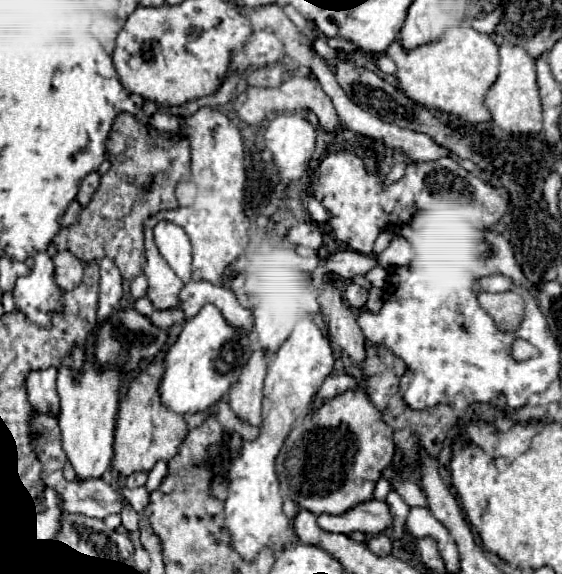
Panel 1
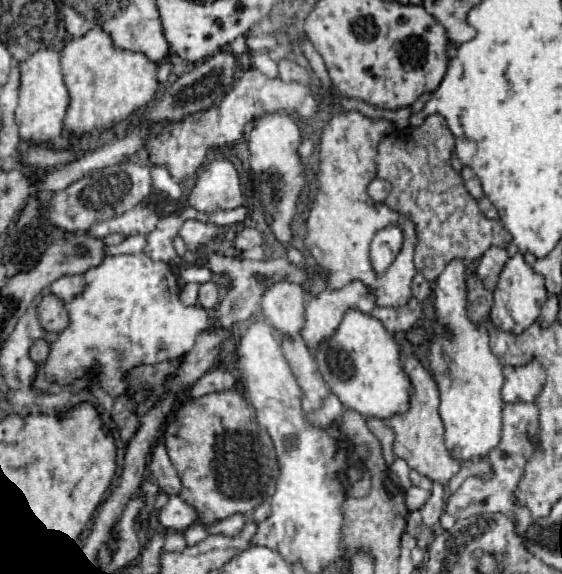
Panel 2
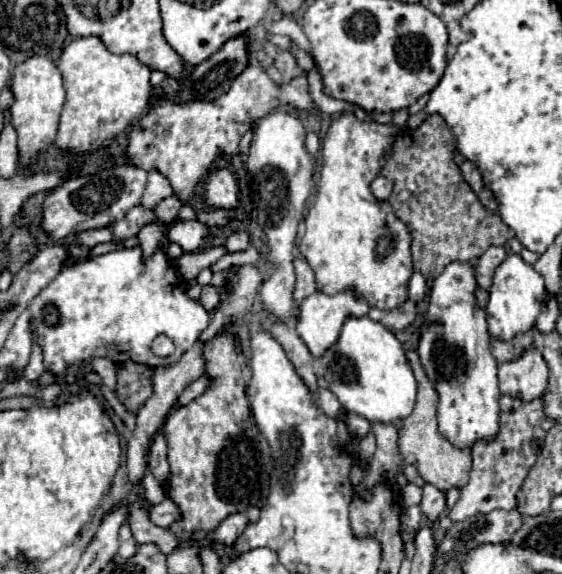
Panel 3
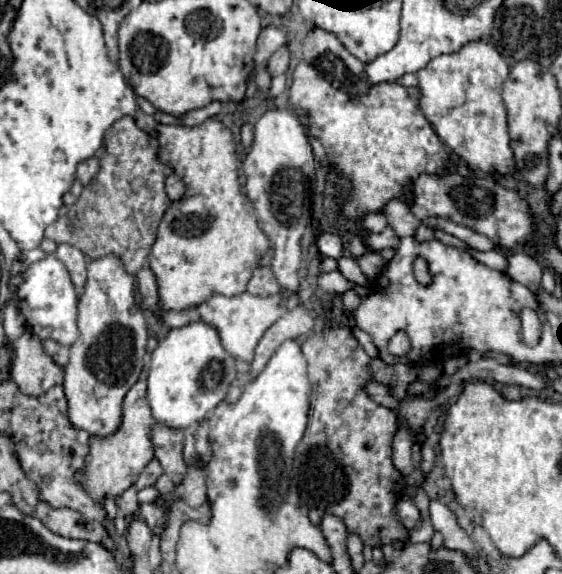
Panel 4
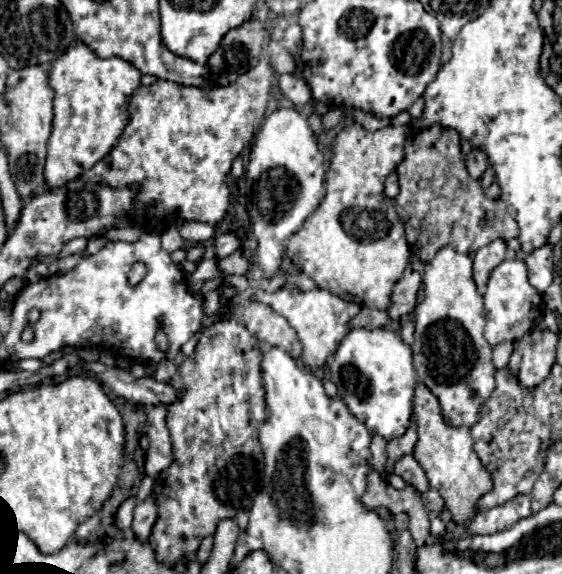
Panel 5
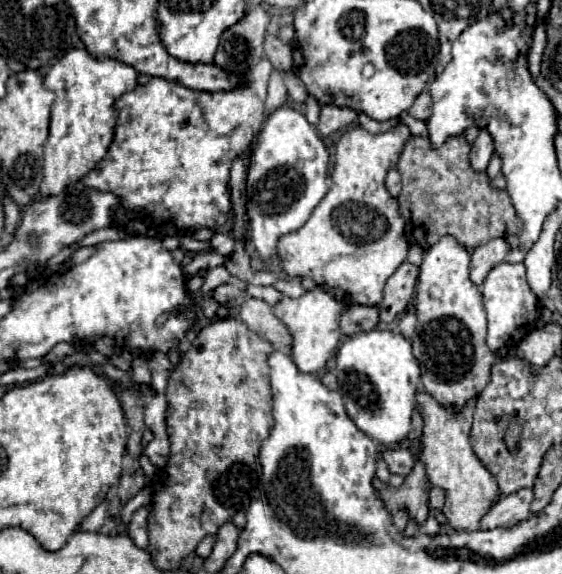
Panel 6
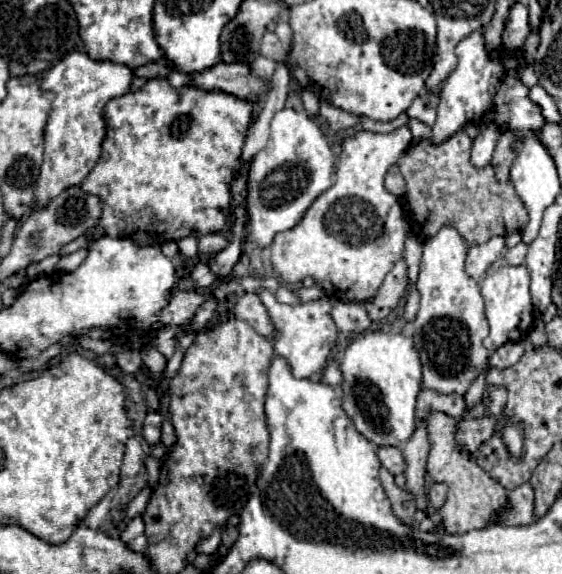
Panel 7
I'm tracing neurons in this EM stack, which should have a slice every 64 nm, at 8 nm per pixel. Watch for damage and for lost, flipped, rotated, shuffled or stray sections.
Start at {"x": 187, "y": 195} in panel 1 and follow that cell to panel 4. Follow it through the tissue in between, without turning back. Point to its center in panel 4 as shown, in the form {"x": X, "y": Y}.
{"x": 174, "y": 187}

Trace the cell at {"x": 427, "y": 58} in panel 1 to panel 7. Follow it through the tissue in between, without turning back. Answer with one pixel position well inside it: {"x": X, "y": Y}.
{"x": 73, "y": 136}

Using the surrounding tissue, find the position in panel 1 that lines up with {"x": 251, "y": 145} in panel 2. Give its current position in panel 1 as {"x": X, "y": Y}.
{"x": 310, "y": 145}

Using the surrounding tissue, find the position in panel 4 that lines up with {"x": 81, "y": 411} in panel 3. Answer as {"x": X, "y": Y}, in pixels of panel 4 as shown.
{"x": 480, "y": 411}

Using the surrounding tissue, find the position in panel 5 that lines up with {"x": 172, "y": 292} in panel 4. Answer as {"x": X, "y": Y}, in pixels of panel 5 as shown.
{"x": 389, "y": 292}

